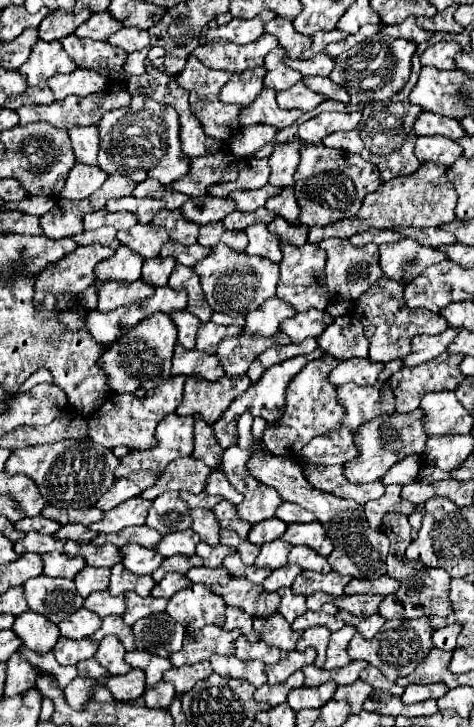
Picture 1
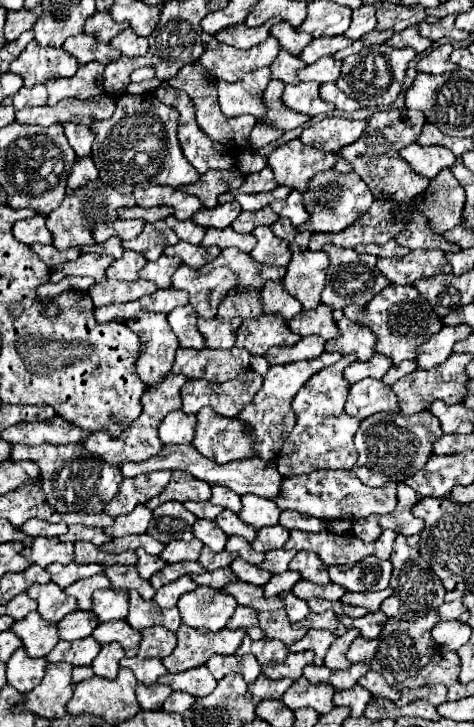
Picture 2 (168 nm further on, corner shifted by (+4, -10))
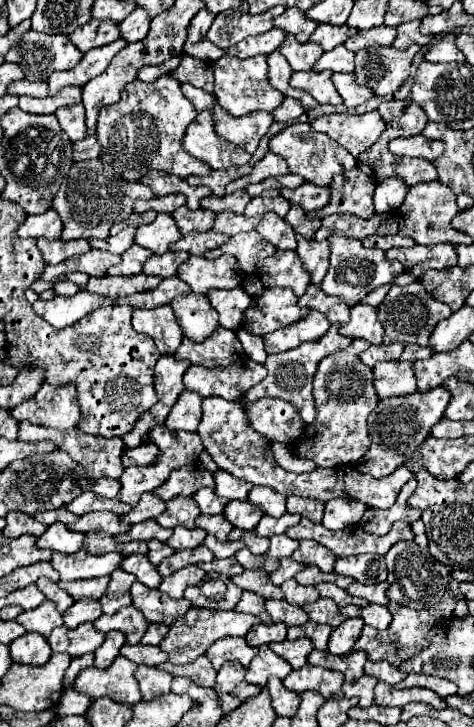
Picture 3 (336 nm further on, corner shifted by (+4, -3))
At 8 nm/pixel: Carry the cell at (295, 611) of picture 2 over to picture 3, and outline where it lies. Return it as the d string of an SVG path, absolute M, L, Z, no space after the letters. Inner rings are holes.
M288 579L284 581L282 585L282 591L284 591L284 599L292 605L306 605L306 603L312 603L312 601L318 601L320 595L316 595L316 589L314 587L302 587L298 585L294 579Z

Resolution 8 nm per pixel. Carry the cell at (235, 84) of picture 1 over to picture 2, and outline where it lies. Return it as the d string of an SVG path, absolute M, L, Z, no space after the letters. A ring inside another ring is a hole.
M260 68L256 72L250 72L238 82L218 80L218 100L222 112L228 118L242 114L252 114L256 118L262 118L268 112L262 94L270 80L272 80L270 68Z

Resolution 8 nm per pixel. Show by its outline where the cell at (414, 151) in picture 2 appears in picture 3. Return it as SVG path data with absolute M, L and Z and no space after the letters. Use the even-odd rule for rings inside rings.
M416 135L416 137L406 137L406 139L394 139L390 143L390 151L394 155L420 157L420 159L434 161L444 151L444 143L442 141L430 141L422 135Z

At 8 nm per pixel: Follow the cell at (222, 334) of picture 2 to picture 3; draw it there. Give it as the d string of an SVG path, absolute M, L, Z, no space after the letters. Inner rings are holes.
M242 287L236 289L212 289L208 293L208 299L214 307L214 311L220 315L220 327L238 331L242 325L244 311L250 305L250 297L242 291Z

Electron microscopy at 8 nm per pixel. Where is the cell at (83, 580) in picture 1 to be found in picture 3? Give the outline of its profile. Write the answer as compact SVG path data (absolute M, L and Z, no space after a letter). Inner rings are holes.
M94 577L94 579L80 579L80 581L58 581L58 585L68 593L72 595L74 601L80 601L80 599L100 599L102 593L106 591L106 585L108 585L110 577Z

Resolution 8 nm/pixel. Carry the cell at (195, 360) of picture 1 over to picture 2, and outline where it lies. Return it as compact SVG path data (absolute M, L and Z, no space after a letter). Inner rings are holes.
M236 346L232 350L178 348L172 372L188 378L206 378L210 382L228 382L248 368L248 360L250 354Z

